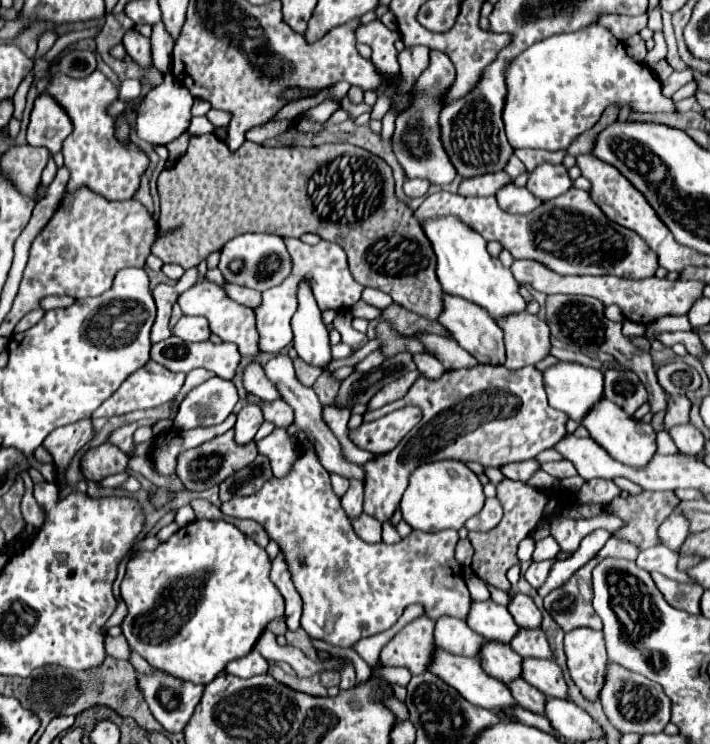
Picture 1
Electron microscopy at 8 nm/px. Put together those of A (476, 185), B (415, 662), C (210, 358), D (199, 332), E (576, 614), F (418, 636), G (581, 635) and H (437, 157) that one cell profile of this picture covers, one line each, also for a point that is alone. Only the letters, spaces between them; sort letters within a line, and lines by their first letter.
A
B F
C
D
E
G
H

